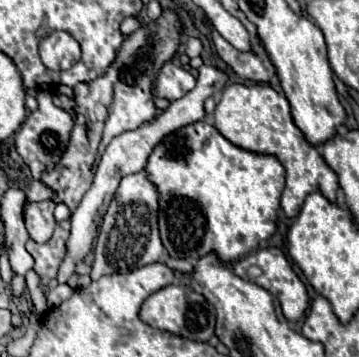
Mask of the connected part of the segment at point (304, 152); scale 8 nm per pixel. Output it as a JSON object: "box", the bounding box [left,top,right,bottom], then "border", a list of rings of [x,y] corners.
{"box":[214,85,338,219],"border":[[[226,85],[220,103],[214,111],[214,127],[236,147],[252,153],[272,155],[286,169],[286,189],[282,193],[282,209],[286,217],[294,219],[302,207],[302,201],[310,193],[322,193],[328,201],[336,203],[338,177],[322,161],[320,153],[306,143],[300,129],[294,125],[290,115],[288,99],[276,93],[270,85]]]}

